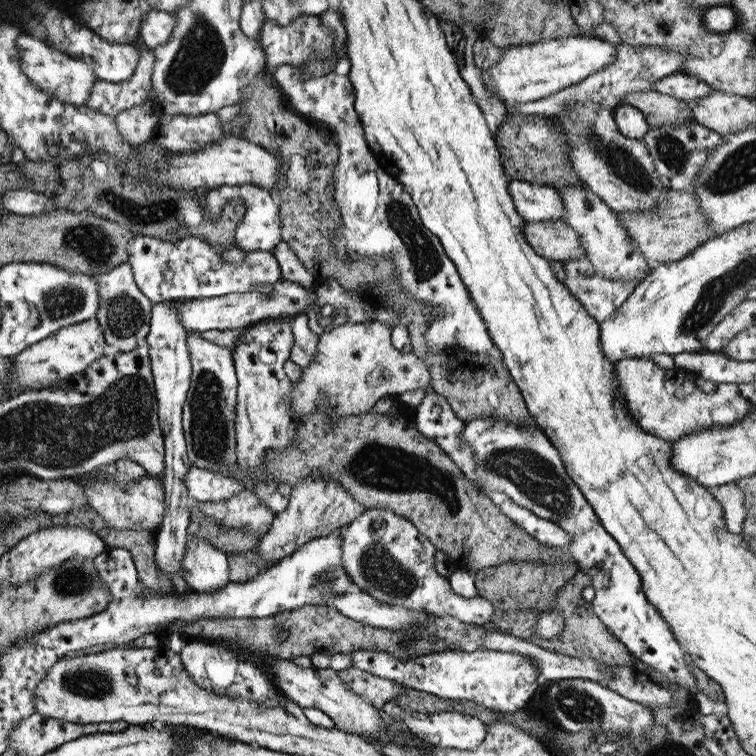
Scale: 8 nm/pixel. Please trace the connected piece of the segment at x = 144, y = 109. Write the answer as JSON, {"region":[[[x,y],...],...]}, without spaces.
{"region":[[[150,99],[115,116],[123,141],[134,146],[152,138],[153,129],[159,120],[159,111]]]}

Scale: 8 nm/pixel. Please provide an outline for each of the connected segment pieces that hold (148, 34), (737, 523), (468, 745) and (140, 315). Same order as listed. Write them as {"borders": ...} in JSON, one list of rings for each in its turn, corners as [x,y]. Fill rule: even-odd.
{"borders":[[[[151,10],[143,17],[139,40],[154,51],[171,39],[176,23],[177,18],[173,13]]],[[[728,483],[721,487],[708,487],[716,500],[722,505],[726,528],[735,535],[742,532],[742,523],[745,518],[745,508],[743,505],[744,493],[735,483]]],[[[394,699],[385,702],[381,708],[386,714],[392,718],[399,718],[410,733],[426,742],[426,744],[434,745],[440,748],[454,748],[457,750],[475,751],[484,742],[488,734],[488,726],[480,721],[477,717],[466,715],[459,711],[446,711],[441,713],[421,713],[398,705]]],[[[123,263],[108,273],[96,275],[94,282],[98,286],[98,296],[100,296],[96,317],[109,350],[120,353],[134,350],[149,334],[151,308],[154,304],[136,287],[130,264]]]]}

